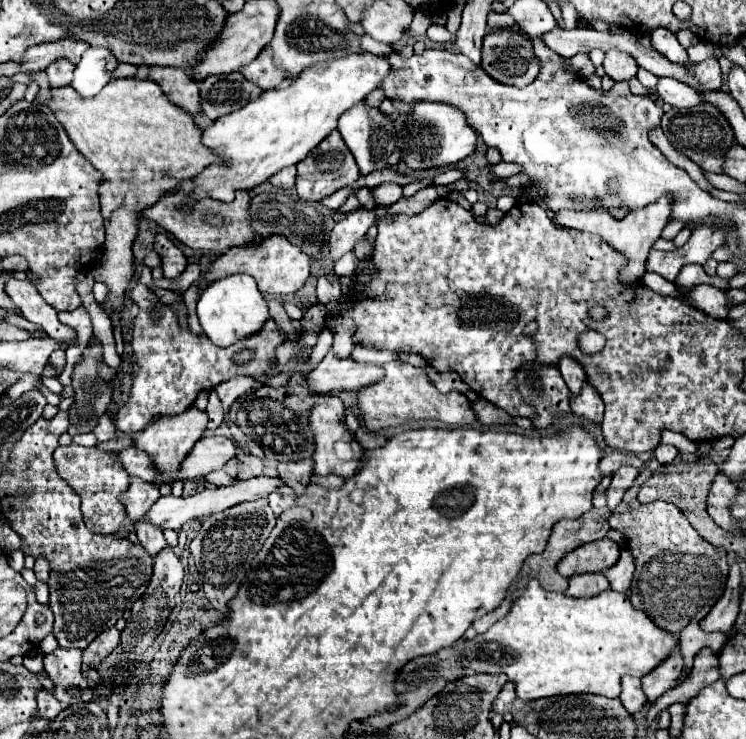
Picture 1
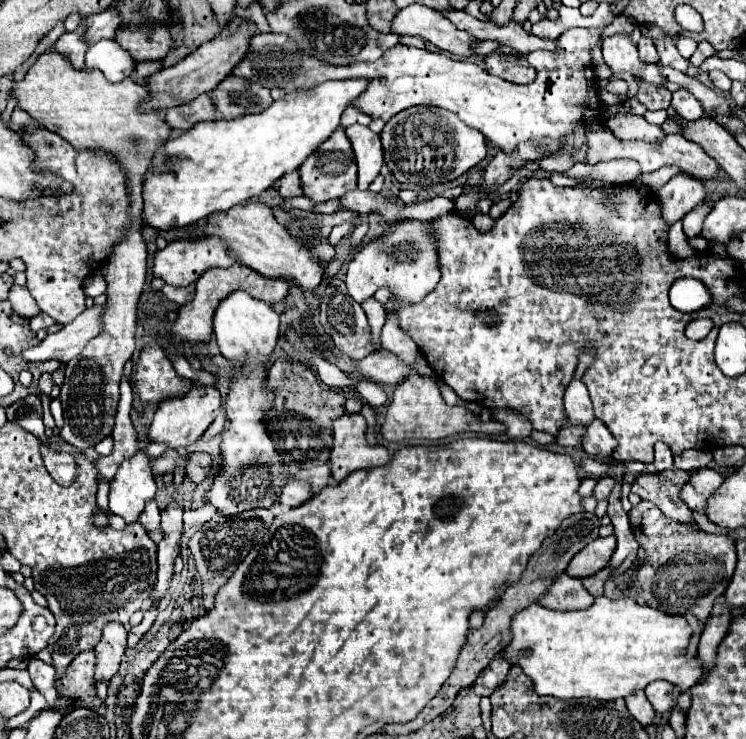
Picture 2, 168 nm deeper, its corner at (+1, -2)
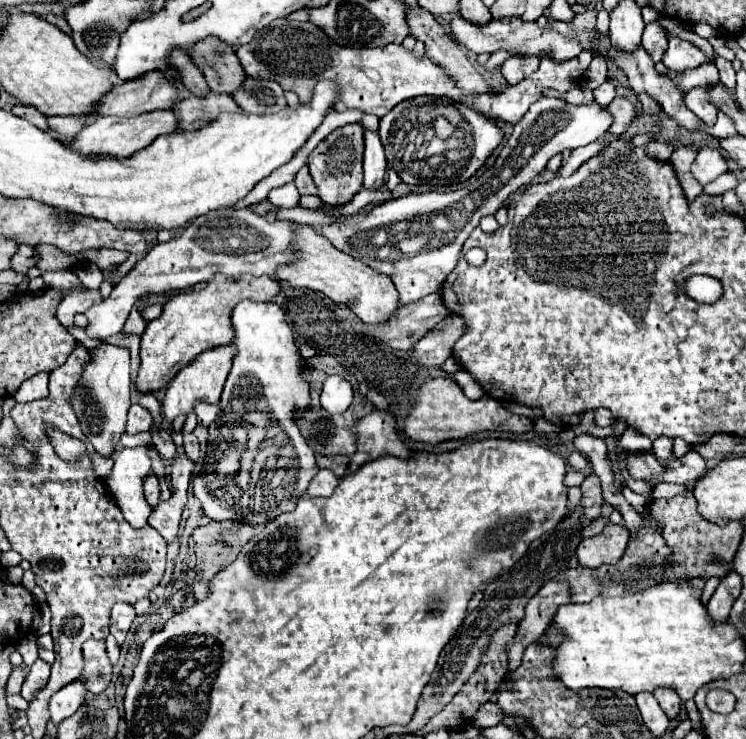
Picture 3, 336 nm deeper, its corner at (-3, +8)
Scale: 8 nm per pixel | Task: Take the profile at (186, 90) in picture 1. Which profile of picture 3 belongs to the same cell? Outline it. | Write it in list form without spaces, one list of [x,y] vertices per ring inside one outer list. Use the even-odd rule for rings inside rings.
[[[207,91],[205,97],[191,95],[173,107],[173,113],[179,119],[179,129],[199,129],[221,111],[239,111],[239,107],[231,95],[213,91]]]

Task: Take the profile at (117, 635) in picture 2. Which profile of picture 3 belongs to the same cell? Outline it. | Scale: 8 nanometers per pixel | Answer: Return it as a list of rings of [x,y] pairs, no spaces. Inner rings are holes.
[[[117,603],[113,607],[113,611],[111,611],[111,635],[115,637],[117,645],[123,645],[133,619],[135,619],[135,609],[131,605]]]

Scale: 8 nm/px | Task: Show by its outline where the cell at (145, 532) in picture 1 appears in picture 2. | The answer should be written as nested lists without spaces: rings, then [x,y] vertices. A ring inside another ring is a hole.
[[[153,499],[153,501],[147,501],[147,505],[145,505],[145,509],[143,509],[143,515],[141,515],[139,523],[141,523],[147,531],[159,529],[159,507],[157,507],[155,499]]]

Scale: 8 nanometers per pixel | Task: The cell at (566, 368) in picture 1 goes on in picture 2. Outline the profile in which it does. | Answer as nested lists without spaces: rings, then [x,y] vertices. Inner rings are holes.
[[[577,375],[571,381],[563,399],[565,399],[565,411],[571,419],[571,423],[587,427],[595,419],[595,413],[593,413],[593,405],[589,399],[589,391],[579,379],[581,379],[581,375]]]

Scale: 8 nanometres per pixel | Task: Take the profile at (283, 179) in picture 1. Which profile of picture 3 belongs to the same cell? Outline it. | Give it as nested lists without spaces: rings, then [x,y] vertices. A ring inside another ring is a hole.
[[[307,165],[303,169],[299,169],[299,173],[295,177],[295,185],[297,185],[301,195],[317,195],[317,189],[315,189],[315,183],[313,183],[313,179],[309,175]]]

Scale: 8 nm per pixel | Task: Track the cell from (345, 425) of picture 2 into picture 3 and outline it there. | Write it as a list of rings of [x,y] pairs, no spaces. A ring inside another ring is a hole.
[[[375,409],[369,415],[361,417],[355,423],[355,433],[357,433],[357,451],[349,461],[349,473],[355,473],[363,463],[383,455],[395,455],[403,459],[411,457],[411,451],[399,439],[395,419],[389,411]]]

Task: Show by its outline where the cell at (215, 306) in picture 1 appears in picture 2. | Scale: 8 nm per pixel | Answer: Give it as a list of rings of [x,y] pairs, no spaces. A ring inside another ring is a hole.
[[[235,291],[235,295],[229,295],[219,303],[213,329],[221,355],[231,365],[231,385],[225,399],[229,425],[221,439],[221,471],[215,475],[215,481],[203,499],[223,515],[239,515],[255,507],[273,507],[279,503],[277,495],[283,489],[281,485],[289,481],[281,479],[285,455],[277,451],[265,425],[265,415],[275,405],[275,395],[267,389],[267,363],[279,339],[279,315],[271,305],[253,299],[245,291]]]

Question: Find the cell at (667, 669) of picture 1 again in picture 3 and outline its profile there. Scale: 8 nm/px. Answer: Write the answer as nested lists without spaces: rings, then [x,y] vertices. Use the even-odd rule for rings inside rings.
[[[659,687],[653,691],[655,699],[659,701],[661,709],[667,713],[669,719],[677,717],[679,709],[681,709],[681,697],[675,693],[675,689],[667,689],[667,687]]]

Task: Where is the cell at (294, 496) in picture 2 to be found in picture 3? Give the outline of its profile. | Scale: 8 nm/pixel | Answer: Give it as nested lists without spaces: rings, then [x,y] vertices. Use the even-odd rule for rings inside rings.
[[[319,471],[313,481],[307,487],[307,495],[309,497],[329,497],[333,493],[333,489],[337,487],[339,479],[331,473],[331,471]]]

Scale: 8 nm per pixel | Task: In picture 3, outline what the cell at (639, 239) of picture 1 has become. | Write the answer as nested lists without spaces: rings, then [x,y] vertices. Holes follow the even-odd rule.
[[[703,147],[697,153],[697,159],[691,165],[691,173],[693,177],[705,187],[707,183],[711,183],[713,179],[717,179],[719,175],[723,175],[727,171],[727,161],[721,157],[721,153],[717,149],[709,149]]]

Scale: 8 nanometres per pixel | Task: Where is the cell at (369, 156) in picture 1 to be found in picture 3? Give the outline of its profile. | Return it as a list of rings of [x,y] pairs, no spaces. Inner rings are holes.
[[[365,129],[363,169],[365,169],[363,187],[367,187],[367,189],[379,189],[383,185],[387,161],[385,161],[385,151],[383,151],[383,143],[379,139],[379,133],[371,131],[371,129]]]

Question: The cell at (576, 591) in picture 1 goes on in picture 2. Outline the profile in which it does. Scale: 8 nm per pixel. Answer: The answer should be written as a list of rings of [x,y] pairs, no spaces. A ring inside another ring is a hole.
[[[563,573],[559,575],[559,579],[555,579],[555,583],[547,589],[547,593],[539,597],[537,603],[547,609],[575,611],[575,609],[587,609],[593,601],[595,597],[587,593],[587,589],[581,585],[581,579]]]

